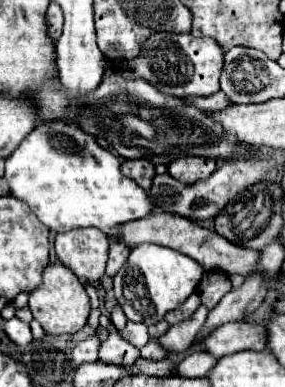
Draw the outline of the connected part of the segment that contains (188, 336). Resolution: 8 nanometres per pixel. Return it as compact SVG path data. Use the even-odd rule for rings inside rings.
M200 305L190 319L172 325L162 337L158 337L160 347L166 349L170 355L178 355L178 353L188 351L192 347L198 331L206 323L206 317L208 317L208 309L204 309L204 305Z

